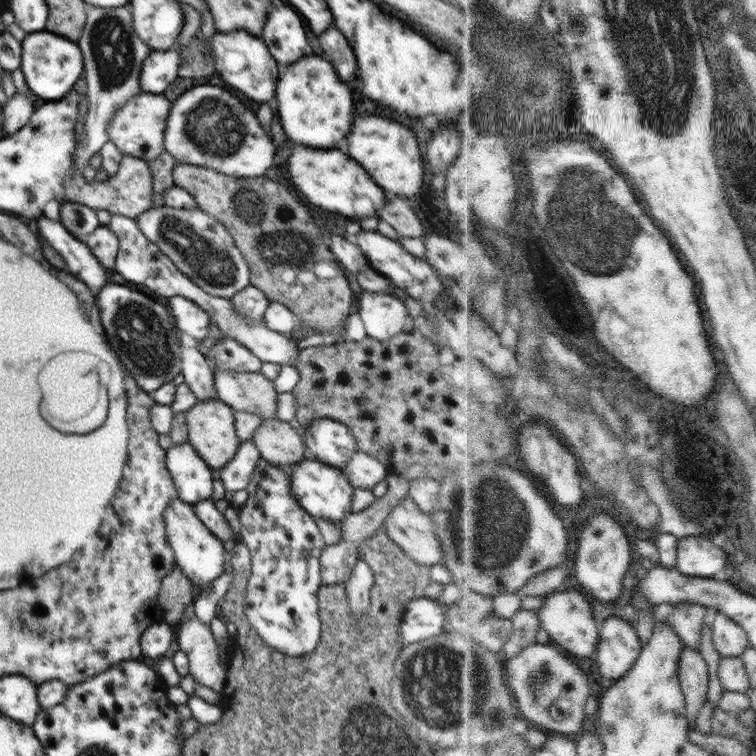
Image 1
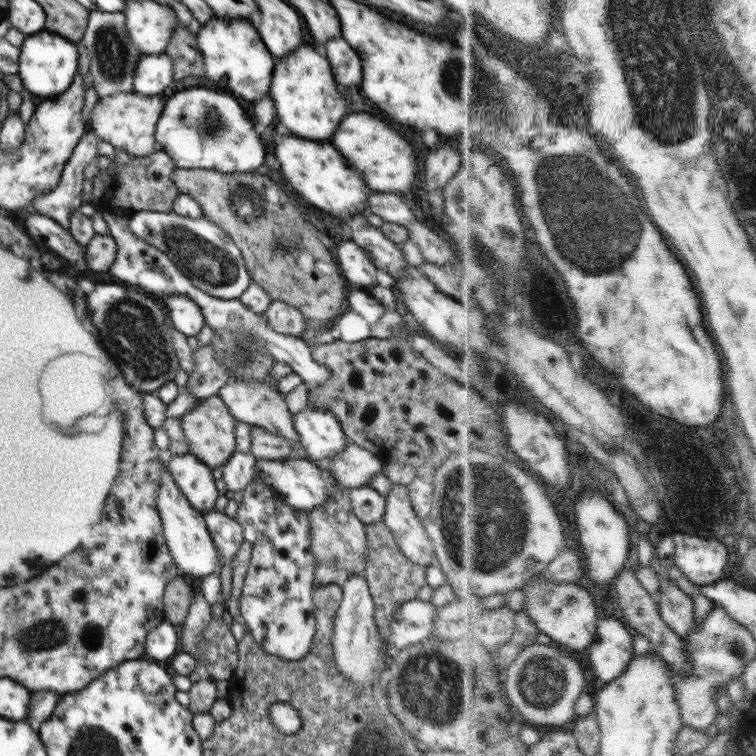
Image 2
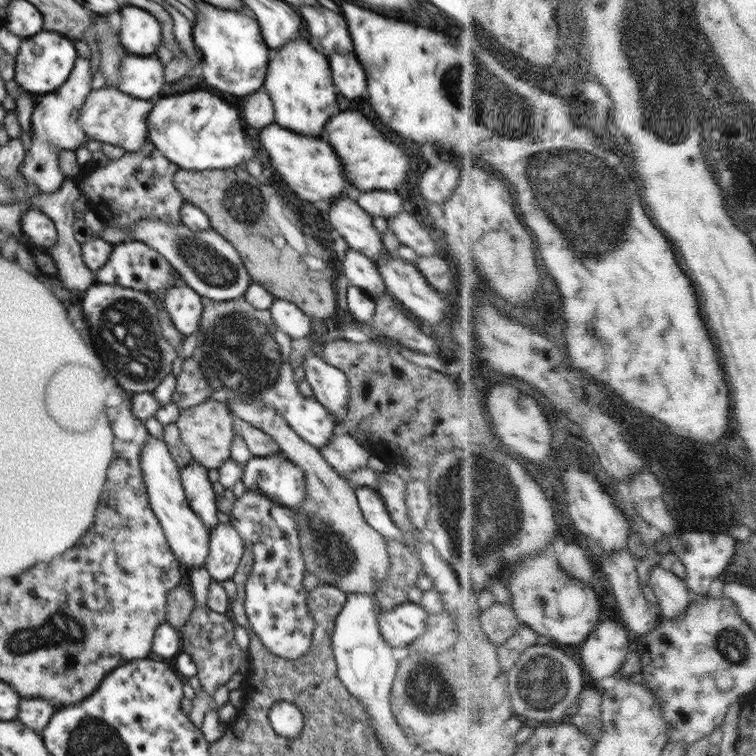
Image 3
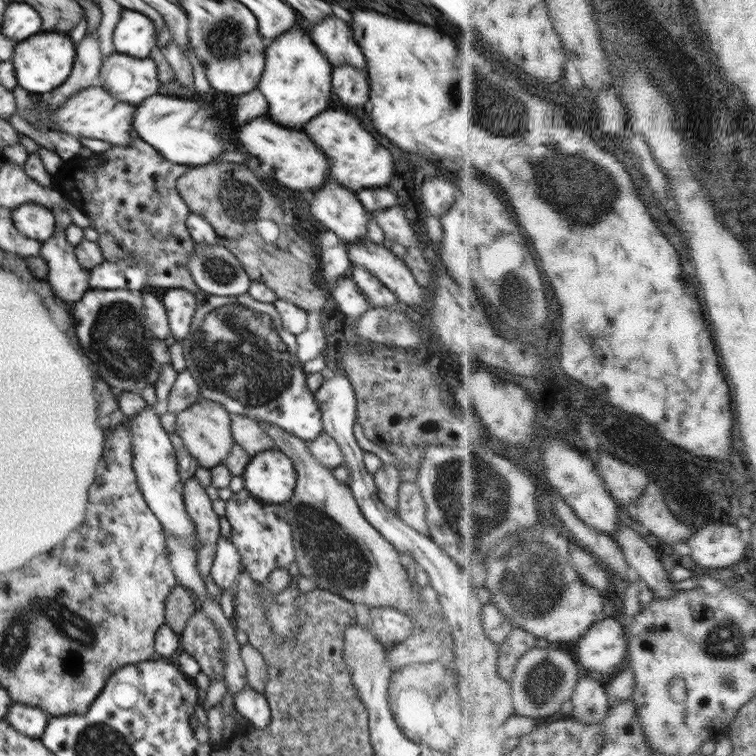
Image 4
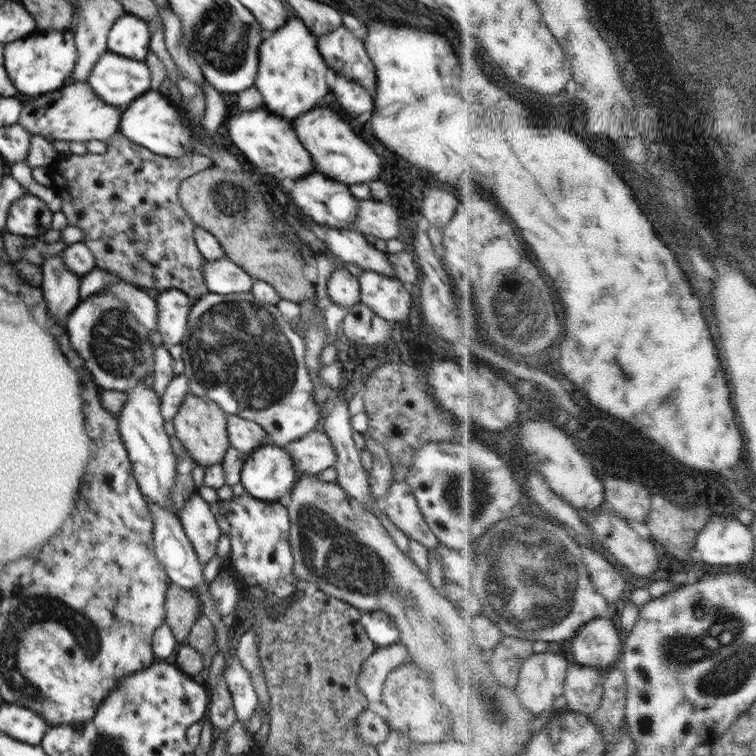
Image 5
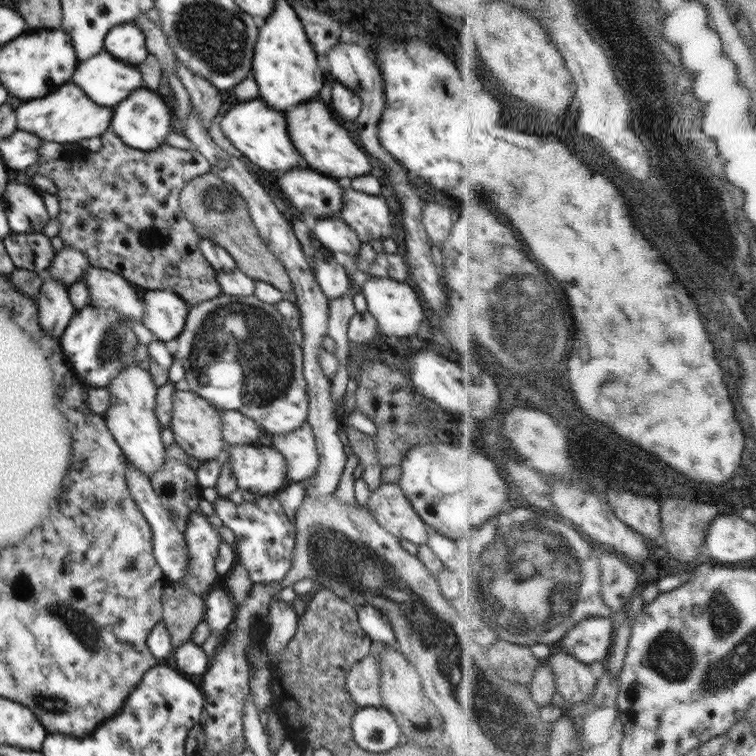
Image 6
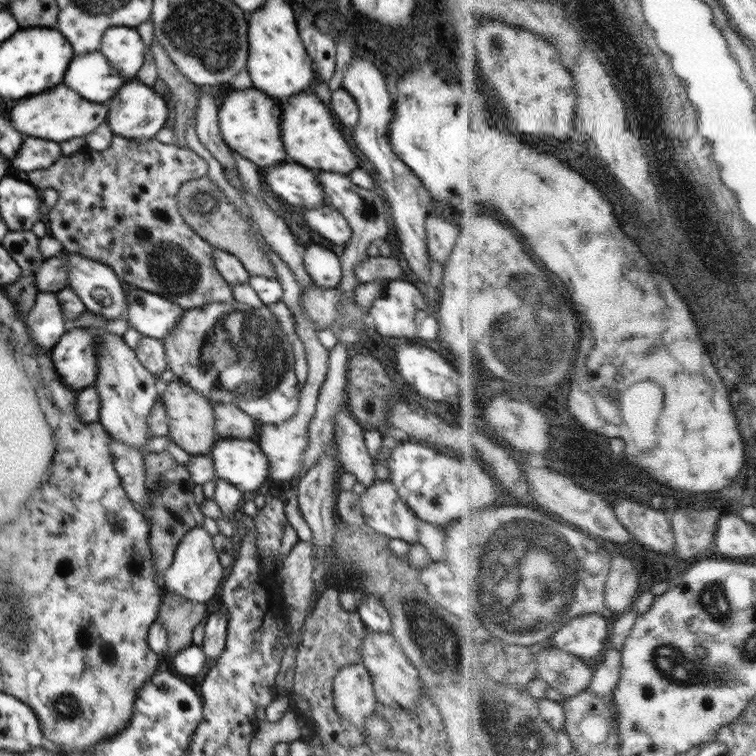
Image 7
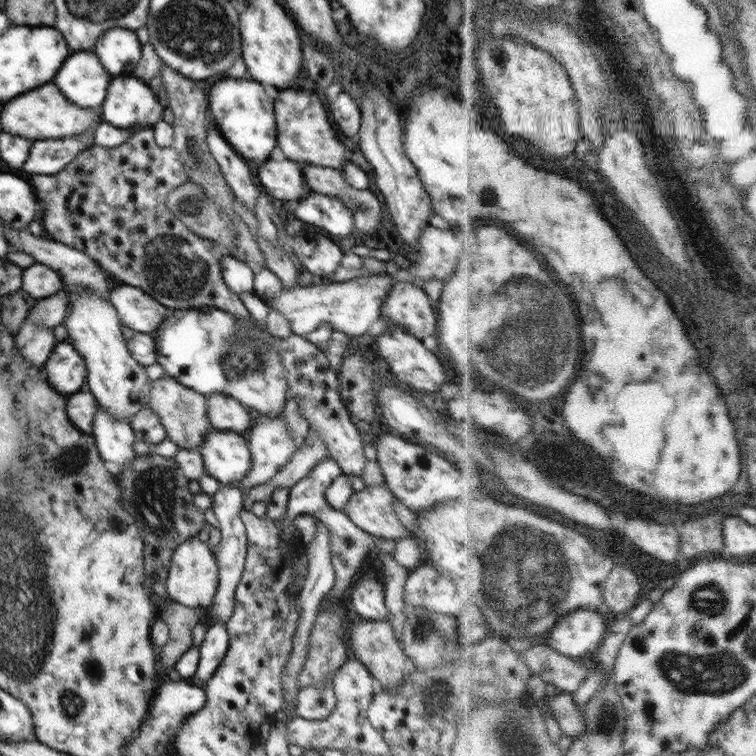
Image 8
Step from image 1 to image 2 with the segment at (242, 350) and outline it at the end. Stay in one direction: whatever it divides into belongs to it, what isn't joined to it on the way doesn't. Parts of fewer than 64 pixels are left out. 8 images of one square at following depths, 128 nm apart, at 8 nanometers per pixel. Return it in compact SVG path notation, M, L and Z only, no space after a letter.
M212 345L200 347L194 352L194 373L192 376L194 380L186 385L186 389L192 392L192 396L196 398L197 402L209 396L218 395L219 389L232 380L232 373L226 369L226 363L220 363L214 354L216 354L216 349Z

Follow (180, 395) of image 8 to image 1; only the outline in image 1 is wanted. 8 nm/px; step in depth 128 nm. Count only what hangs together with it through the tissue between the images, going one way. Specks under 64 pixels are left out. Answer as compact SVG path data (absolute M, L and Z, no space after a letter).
M218 398L198 401L185 412L185 415L188 443L194 447L209 467L221 469L226 466L231 458L234 458L241 443L236 434L235 416L231 406Z

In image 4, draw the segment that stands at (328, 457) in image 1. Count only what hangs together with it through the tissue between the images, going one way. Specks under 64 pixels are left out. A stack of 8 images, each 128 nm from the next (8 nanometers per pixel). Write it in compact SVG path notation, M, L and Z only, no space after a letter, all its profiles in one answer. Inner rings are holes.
M198 290L195 292L195 297L198 298L197 312L193 317L188 336L182 341L183 355L187 362L186 370L192 374L194 387L199 390L202 398L222 404L229 413L242 414L256 422L264 421L264 423L278 425L280 429L304 441L314 440L316 436L320 436L324 431L322 413L314 393L307 388L308 374L298 364L296 356L292 356L294 368L292 367L290 354L286 348L286 344L296 346L296 336L285 328L275 329L283 327L276 307L273 304L258 303L258 300L254 300L248 292L231 298L230 296L213 296ZM200 330L204 336L196 338L194 333Z

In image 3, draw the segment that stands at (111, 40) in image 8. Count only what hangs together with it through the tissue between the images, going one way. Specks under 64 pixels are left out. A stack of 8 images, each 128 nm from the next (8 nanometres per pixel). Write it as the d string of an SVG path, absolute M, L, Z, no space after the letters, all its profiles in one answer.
M130 4L122 5L121 24L118 30L120 43L130 54L155 56L162 46L160 21L150 11Z

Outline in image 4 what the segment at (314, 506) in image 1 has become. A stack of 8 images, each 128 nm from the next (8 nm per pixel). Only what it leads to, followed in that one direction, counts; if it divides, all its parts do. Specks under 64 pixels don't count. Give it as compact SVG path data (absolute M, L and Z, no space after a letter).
M277 448L251 457L241 476L245 489L265 503L286 505L296 486L293 462Z

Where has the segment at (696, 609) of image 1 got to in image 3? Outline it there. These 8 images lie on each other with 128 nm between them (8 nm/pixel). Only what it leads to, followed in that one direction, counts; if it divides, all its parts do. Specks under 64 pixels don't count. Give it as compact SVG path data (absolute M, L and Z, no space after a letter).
M656 564L650 578L651 586L658 596L659 612L676 620L684 616L694 601L694 594L689 588L687 579L682 579L676 572L666 570L662 564Z

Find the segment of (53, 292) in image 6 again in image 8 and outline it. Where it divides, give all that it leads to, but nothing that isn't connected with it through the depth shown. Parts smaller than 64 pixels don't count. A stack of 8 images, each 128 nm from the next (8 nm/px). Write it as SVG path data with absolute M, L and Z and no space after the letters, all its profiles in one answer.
M25 321L15 335L14 343L27 362L42 367L56 346L57 340L54 337L54 328Z

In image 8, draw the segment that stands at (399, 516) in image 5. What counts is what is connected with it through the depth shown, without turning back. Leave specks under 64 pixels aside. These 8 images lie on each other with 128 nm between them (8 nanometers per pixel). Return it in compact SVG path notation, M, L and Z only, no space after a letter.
M368 485L361 491L354 491L342 510L357 528L374 537L392 540L412 537L398 519L394 509L394 495L387 486Z

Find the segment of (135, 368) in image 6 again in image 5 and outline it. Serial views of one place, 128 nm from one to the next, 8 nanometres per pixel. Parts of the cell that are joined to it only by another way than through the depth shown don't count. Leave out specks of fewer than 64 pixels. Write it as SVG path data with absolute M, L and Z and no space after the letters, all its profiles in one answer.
M144 382L126 392L126 404L117 413L118 432L128 451L134 478L137 480L141 493L146 498L150 498L150 502L176 515L178 512L174 512L172 501L170 501L170 490L176 482L176 457L172 451L170 437L164 431L165 420L160 412L159 396L152 388L147 388Z

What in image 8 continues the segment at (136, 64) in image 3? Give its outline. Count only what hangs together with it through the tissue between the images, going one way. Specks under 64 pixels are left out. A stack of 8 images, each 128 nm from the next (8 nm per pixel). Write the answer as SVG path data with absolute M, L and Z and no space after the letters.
M94 50L68 55L52 82L72 103L91 108L102 106L111 75L100 63Z

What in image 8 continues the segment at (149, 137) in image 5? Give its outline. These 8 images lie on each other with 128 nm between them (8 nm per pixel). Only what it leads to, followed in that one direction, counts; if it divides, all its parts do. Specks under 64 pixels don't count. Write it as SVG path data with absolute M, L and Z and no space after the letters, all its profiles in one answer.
M131 75L113 76L102 104L103 120L120 129L152 128L162 121L163 109L149 85Z

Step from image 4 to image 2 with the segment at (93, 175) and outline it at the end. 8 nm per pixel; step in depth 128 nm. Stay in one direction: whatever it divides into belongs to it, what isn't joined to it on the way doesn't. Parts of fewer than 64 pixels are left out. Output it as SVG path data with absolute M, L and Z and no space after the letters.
M158 149L148 156L134 157L131 164L118 164L114 172L106 169L98 174L104 183L102 208L126 218L141 210L165 213L172 211L174 199L180 193L171 179L176 167L170 155Z

